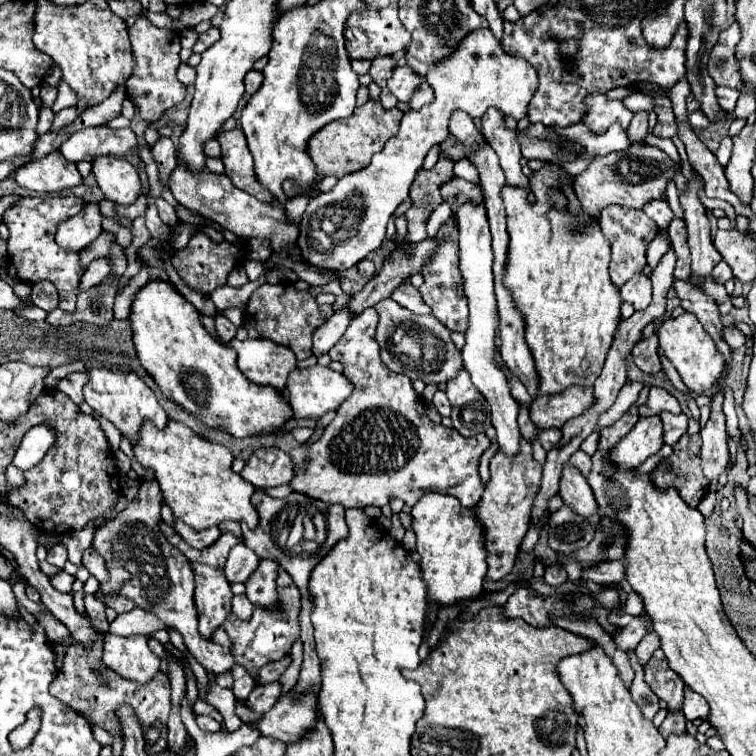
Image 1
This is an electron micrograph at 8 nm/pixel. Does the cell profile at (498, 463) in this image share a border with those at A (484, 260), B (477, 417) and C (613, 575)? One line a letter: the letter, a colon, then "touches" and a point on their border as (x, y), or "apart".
A: touches (506, 452)
B: apart
C: apart

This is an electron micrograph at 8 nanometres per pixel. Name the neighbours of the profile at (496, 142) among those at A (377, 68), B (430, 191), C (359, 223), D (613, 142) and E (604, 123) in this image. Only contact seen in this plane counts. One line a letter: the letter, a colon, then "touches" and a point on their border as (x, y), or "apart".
A: apart
B: apart
C: touches (495, 107)
D: touches (519, 144)
E: apart

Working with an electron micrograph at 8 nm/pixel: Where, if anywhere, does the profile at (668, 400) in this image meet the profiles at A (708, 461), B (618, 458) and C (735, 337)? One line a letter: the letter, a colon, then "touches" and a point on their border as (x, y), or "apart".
A: apart
B: touches (648, 415)
C: apart

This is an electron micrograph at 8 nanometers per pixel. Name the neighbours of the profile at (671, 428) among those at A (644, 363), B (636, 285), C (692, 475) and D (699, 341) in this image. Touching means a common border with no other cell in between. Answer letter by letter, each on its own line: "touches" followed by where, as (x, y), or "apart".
A: apart
B: apart
C: touches (679, 438)
D: apart

